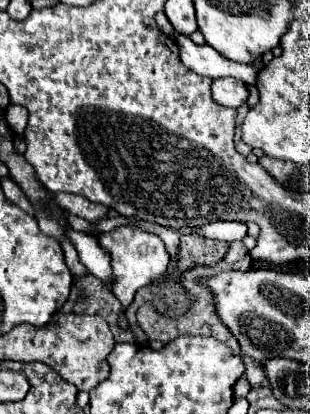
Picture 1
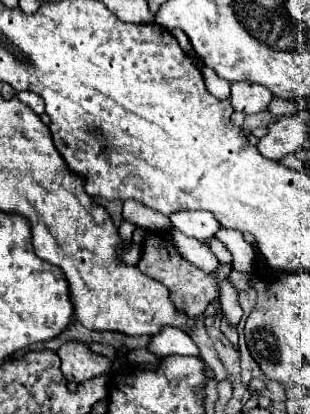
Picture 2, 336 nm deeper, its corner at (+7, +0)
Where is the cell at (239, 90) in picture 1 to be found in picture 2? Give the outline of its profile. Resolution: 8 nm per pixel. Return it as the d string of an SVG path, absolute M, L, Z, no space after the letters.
M233 82L231 84L231 106L233 110L239 110L243 114L257 114L261 110L267 110L267 104L271 102L273 94L253 82Z

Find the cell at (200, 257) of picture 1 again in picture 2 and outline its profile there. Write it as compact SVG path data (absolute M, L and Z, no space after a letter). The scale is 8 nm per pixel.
M159 233L159 235L165 240L165 246L147 246L143 244L143 256L141 256L141 262L137 264L137 268L145 274L145 276L151 276L153 280L159 280L161 284L165 284L169 288L169 294L171 294L171 302L175 304L175 308L179 312L183 312L185 316L189 318L195 318L195 316L201 316L205 314L207 306L219 298L219 278L217 274L213 272L205 272L197 266L193 266L191 262L187 262L181 254L177 254L172 242L169 238Z

